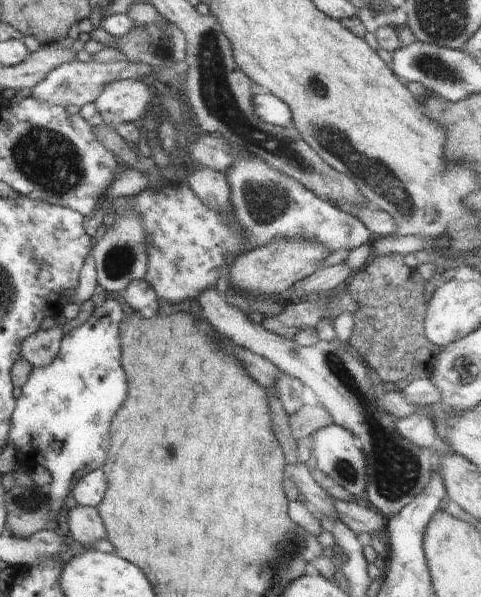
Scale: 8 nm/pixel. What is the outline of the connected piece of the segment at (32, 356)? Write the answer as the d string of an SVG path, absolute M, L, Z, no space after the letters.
M61 313L56 320L59 325L40 331L38 335L32 335L23 343L23 358L33 368L48 367L58 355L59 342L63 338L62 327L66 319Z

